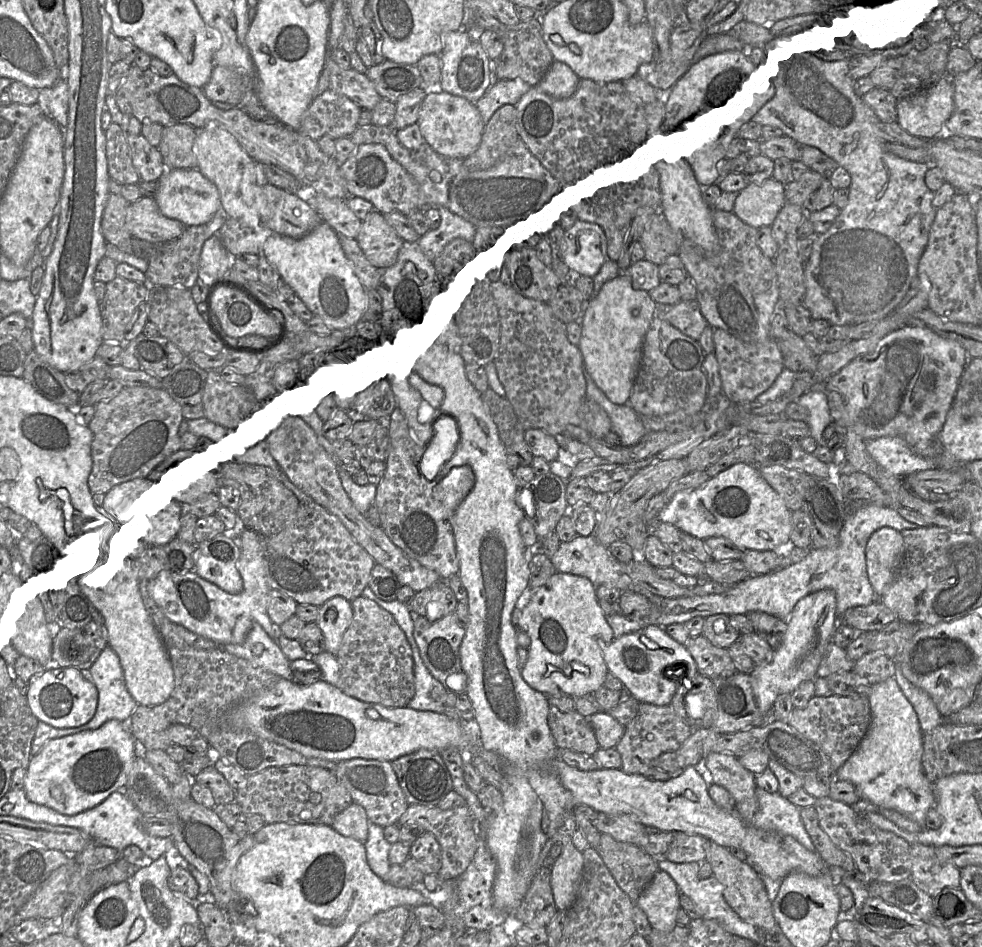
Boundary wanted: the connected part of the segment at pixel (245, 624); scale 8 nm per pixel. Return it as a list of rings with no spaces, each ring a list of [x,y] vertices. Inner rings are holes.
[[[244,528],[235,537],[235,542],[241,551],[237,562],[237,569],[243,579],[241,593],[230,594],[200,577],[194,570],[187,573],[162,571],[148,581],[148,592],[170,621],[211,641],[241,644],[253,623],[258,623],[278,643],[282,634],[280,625],[273,623],[267,612],[271,588],[267,582],[265,538],[252,529]]]

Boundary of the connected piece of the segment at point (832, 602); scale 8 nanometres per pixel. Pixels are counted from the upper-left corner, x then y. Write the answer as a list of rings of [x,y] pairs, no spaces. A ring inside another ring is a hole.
[[[831,589],[811,593],[797,602],[787,620],[787,630],[782,643],[775,649],[772,660],[767,664],[755,665],[754,671],[750,674],[754,697],[762,713],[771,713],[774,702],[779,695],[792,694],[803,681],[814,680],[815,682],[815,678],[818,677],[817,670],[827,647],[833,642],[833,633],[838,624],[836,606],[836,594]]]

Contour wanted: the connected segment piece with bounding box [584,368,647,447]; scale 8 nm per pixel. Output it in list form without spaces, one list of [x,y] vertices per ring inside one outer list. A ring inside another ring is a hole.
[[[584,368],[587,400],[597,403],[608,415],[611,421],[611,431],[621,440],[621,446],[632,447],[638,444],[646,435],[646,429],[641,417],[628,404],[618,405],[611,402],[598,388]]]

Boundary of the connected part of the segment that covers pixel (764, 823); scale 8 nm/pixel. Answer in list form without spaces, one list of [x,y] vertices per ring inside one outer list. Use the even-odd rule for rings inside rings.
[[[756,787],[758,811],[749,822],[755,828],[789,835],[810,851],[816,851],[800,816],[800,808],[788,798]]]

